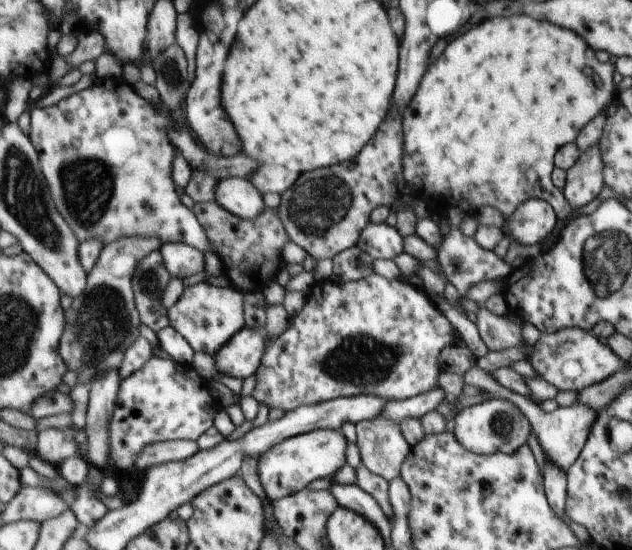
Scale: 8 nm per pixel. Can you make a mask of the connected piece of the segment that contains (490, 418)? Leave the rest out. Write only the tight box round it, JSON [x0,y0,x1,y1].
[453,398,533,454]

